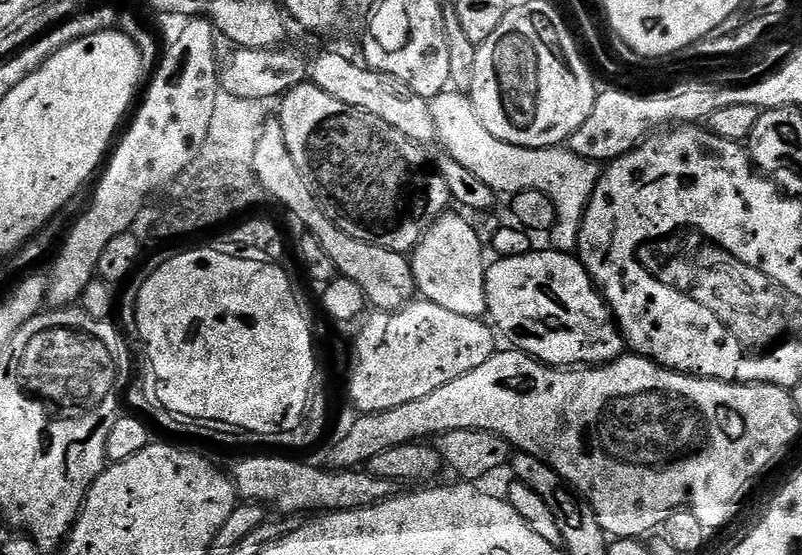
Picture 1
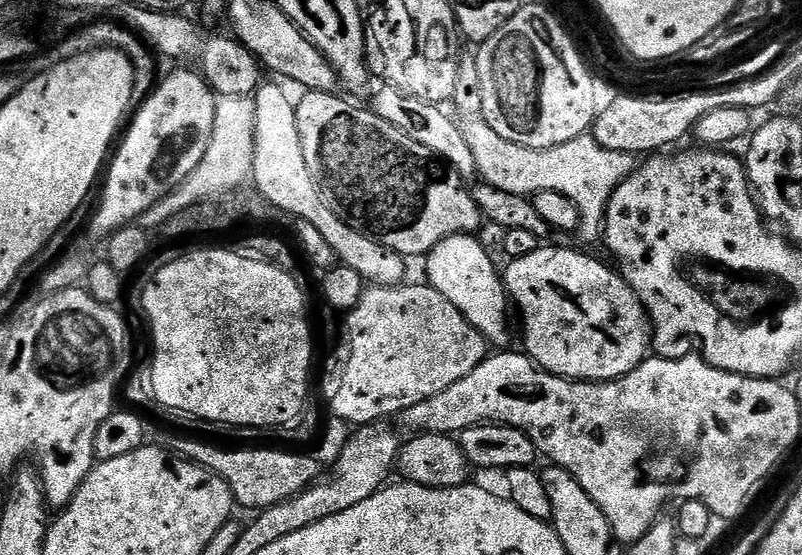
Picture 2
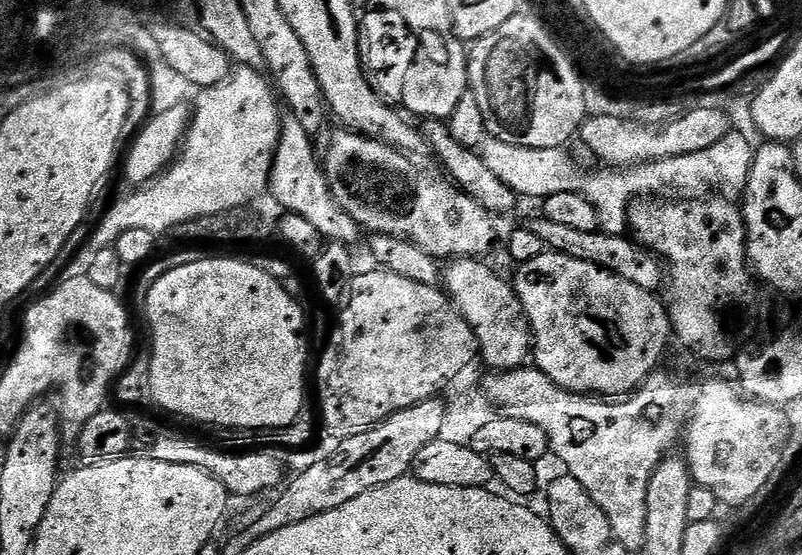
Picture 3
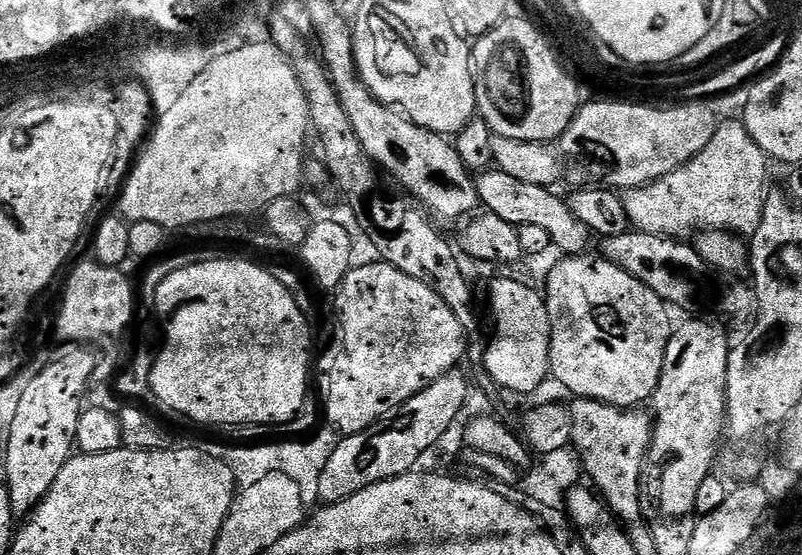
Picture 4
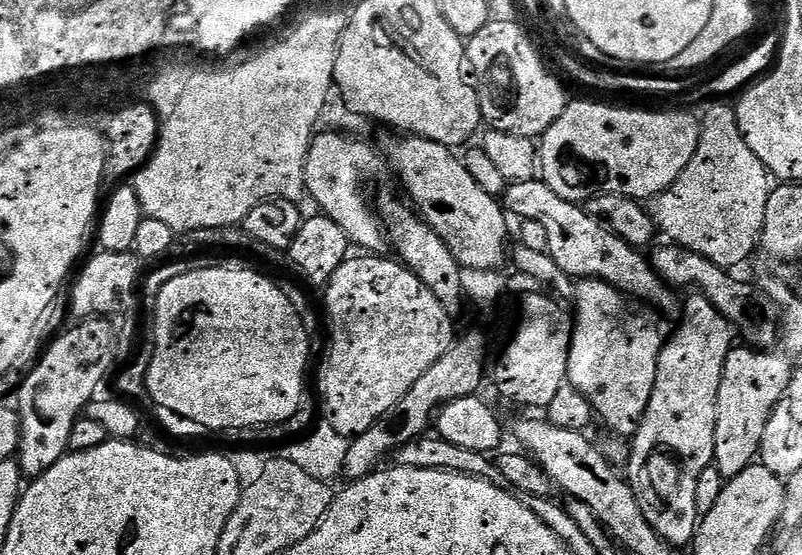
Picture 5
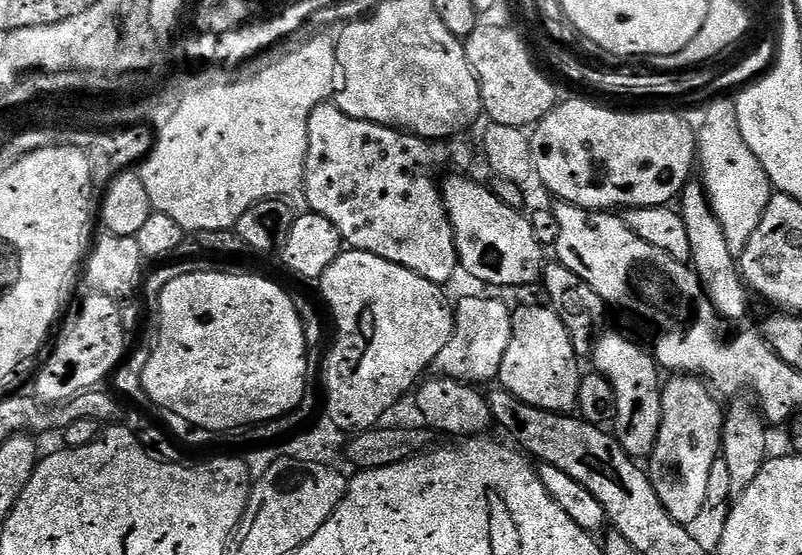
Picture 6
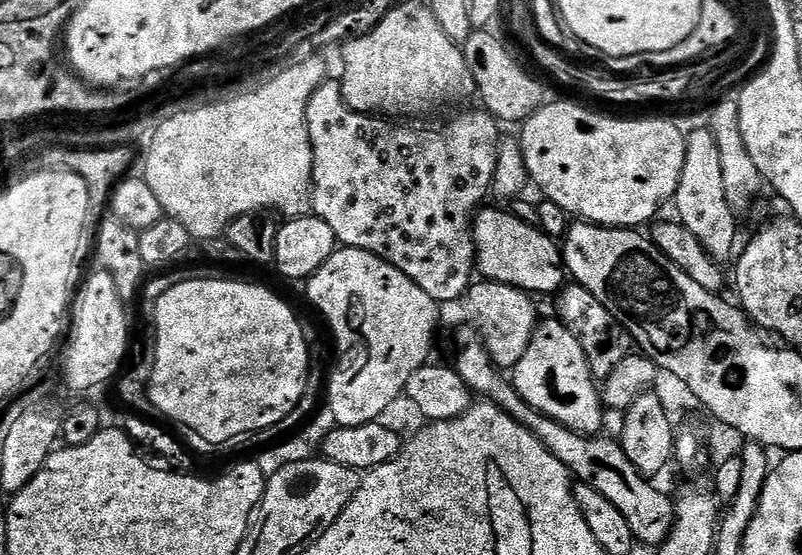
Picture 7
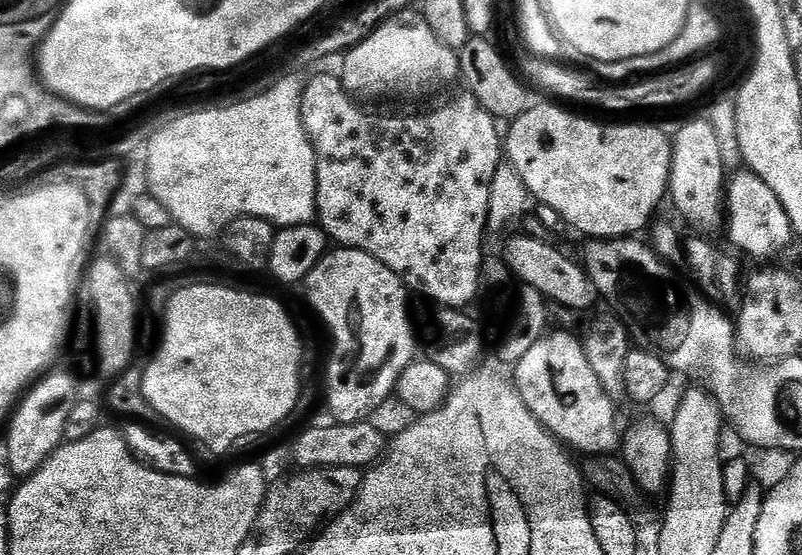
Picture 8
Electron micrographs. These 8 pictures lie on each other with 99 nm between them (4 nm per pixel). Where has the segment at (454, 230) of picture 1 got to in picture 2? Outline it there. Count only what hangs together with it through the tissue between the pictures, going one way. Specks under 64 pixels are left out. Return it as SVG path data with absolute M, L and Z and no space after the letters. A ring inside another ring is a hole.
M472 234L463 236L453 236L451 240L444 240L433 252L428 253L426 263L428 263L427 283L438 290L457 310L464 315L474 326L484 335L485 340L492 346L504 346L508 340L508 308L510 312L510 297L505 289L501 273L496 272L492 265L492 260L488 257L488 252L476 241L477 237Z

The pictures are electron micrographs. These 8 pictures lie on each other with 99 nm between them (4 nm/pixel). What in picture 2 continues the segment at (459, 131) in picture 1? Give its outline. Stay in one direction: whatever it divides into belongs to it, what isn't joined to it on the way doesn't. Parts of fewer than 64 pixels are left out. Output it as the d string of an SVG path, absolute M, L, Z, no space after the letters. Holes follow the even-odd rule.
M482 118L471 121L464 128L466 143L470 146L470 154L474 154L477 173L512 172L511 191L520 196L531 198L537 192L554 190L558 194L566 194L570 202L578 208L580 226L578 236L588 244L601 243L604 234L604 215L608 209L614 190L638 167L638 160L631 152L622 150L606 150L606 146L598 146L591 134L574 138L570 142L562 142L562 146L553 148L523 148L514 142L504 140L502 134L494 134L494 130Z

